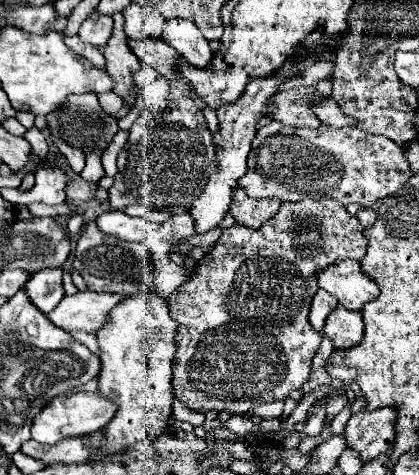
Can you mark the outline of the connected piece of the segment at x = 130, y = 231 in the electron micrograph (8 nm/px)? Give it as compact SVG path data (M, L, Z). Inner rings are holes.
M105 212L97 218L97 224L103 232L119 240L145 244L157 260L167 258L179 240L187 240L195 234L193 220L187 220L183 214L173 214L163 224L151 224L147 218L133 218L125 212Z

